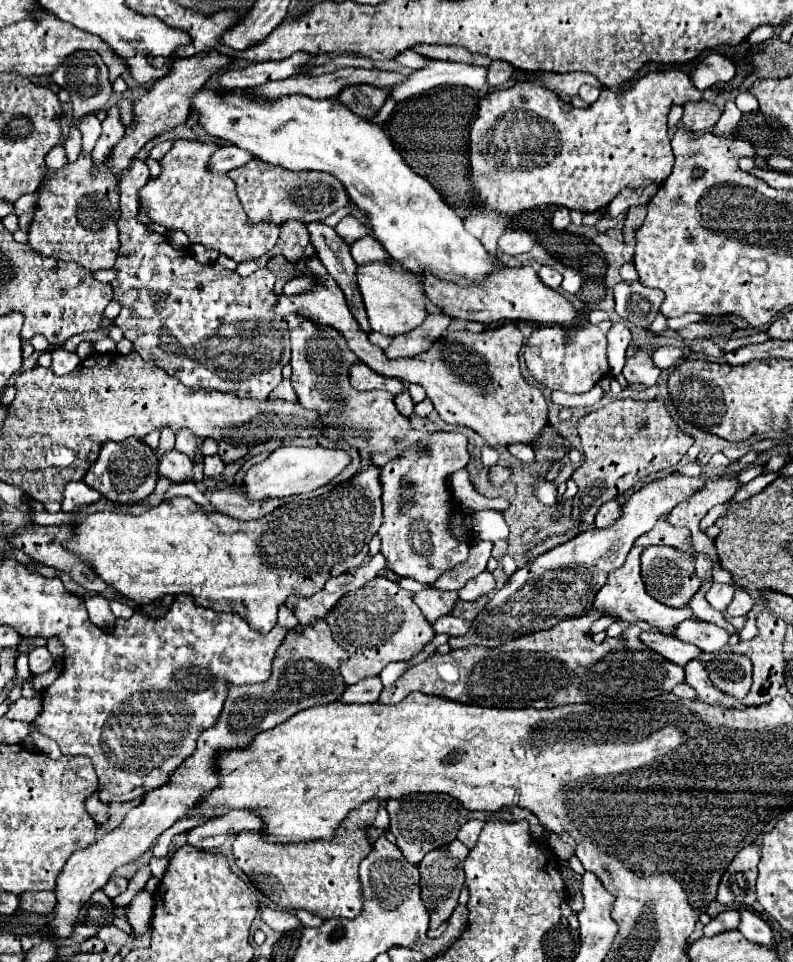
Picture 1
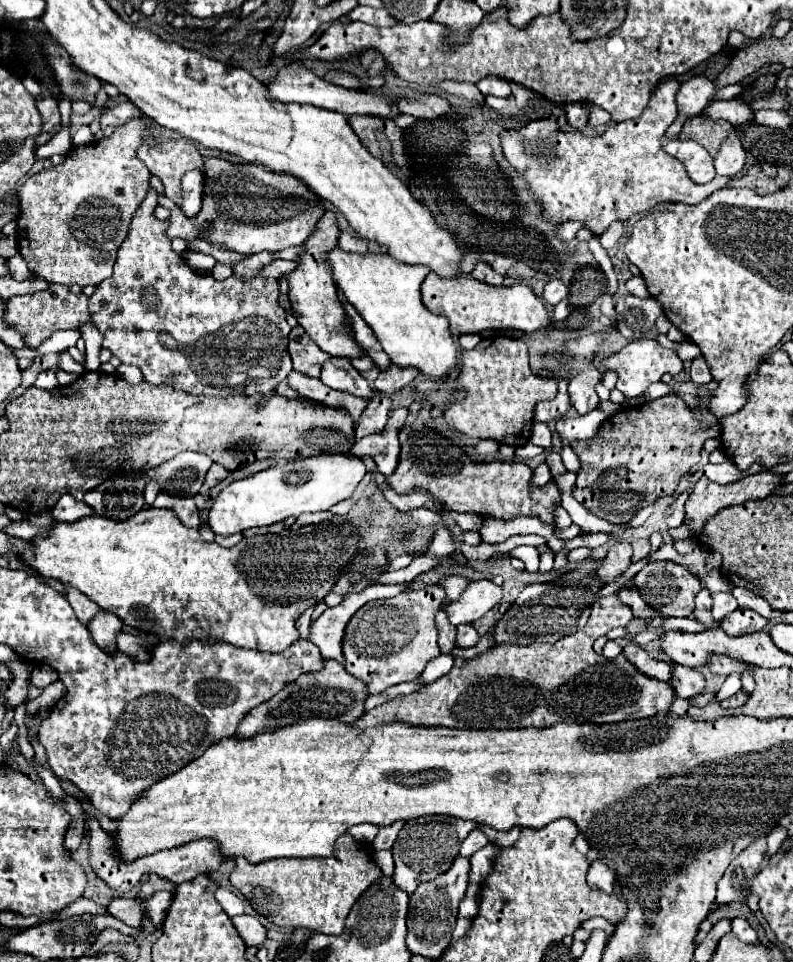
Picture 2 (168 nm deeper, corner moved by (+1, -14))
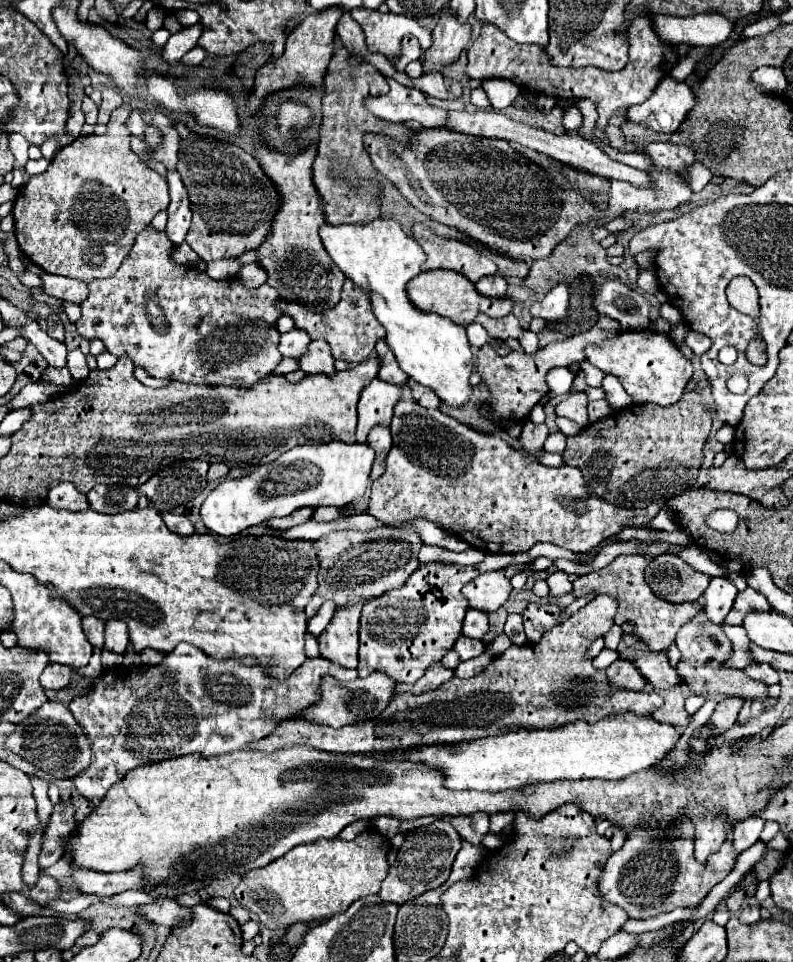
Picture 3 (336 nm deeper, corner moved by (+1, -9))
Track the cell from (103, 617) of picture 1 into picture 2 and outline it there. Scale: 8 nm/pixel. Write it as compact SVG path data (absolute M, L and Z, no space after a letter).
M99 611L99 613L91 619L91 623L89 623L89 631L91 631L95 643L97 643L107 655L117 653L117 641L115 641L115 637L117 637L117 633L121 631L121 627L123 627L121 619L117 619L117 615L107 613L107 611Z

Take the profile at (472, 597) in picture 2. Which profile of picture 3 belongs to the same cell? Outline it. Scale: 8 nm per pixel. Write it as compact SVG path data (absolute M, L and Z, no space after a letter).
M503 570L487 572L471 580L463 586L463 596L469 602L469 608L477 608L483 612L493 612L505 604L511 592L511 584Z

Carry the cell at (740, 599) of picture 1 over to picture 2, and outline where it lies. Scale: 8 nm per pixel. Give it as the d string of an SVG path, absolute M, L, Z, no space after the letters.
M739 607L737 611L729 613L721 621L721 629L731 637L741 637L741 635L747 635L747 633L763 631L765 625L767 625L767 619L761 617L757 611L751 611L747 607Z

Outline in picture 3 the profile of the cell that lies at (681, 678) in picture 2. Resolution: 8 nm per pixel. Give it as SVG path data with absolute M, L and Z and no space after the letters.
M647 652L631 660L637 662L637 668L641 670L641 674L645 674L647 682L651 682L655 690L677 688L683 682L677 670L669 664L669 658L665 652Z

